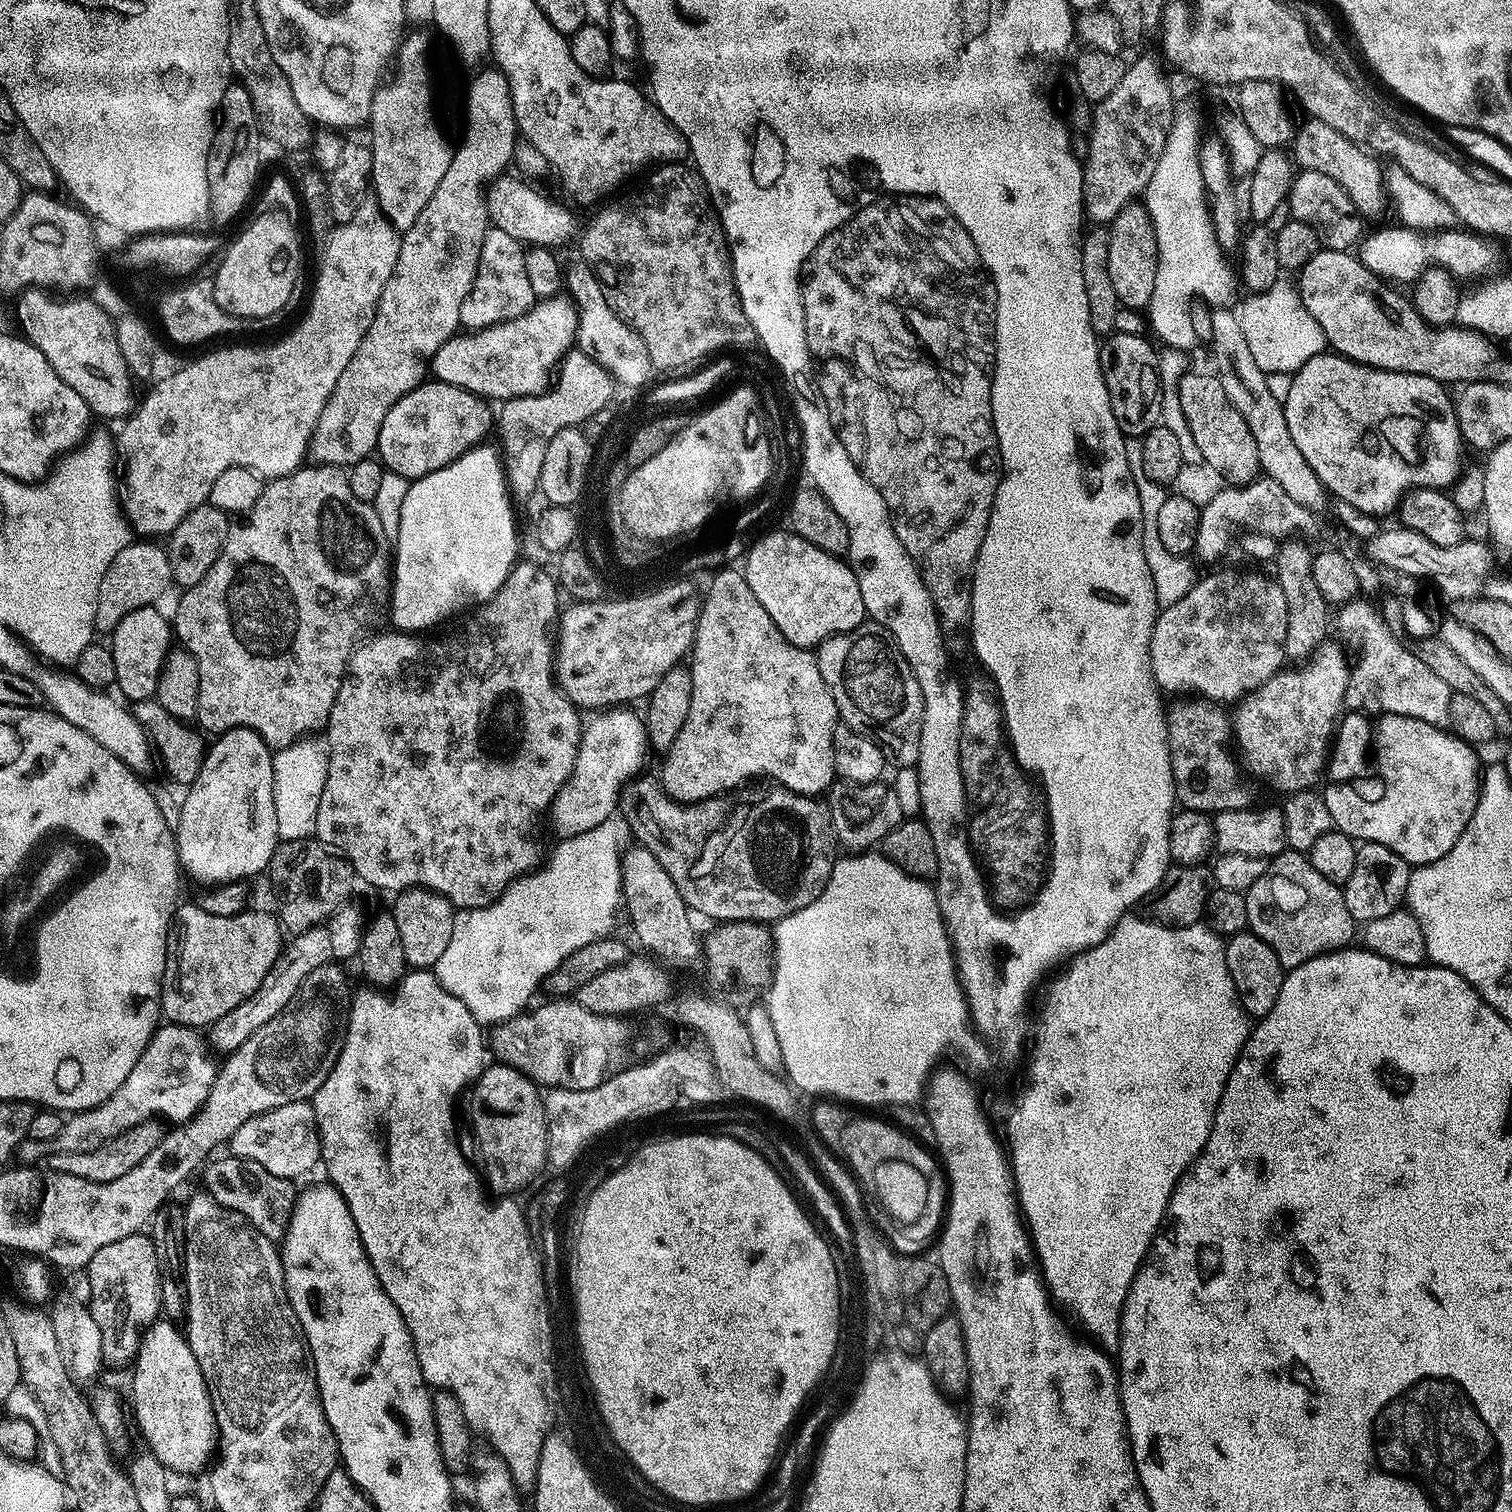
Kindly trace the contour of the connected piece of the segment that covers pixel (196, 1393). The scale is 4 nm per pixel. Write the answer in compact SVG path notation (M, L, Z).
M157 1318L144 1329L140 1349L131 1369L133 1388L130 1397L136 1411L136 1424L144 1435L147 1451L164 1464L169 1473L200 1472L209 1467L210 1452L218 1442L216 1415L198 1358L190 1350L188 1337L167 1318Z

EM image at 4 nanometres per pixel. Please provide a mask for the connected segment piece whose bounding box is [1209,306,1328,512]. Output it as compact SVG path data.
M1226 306L1215 307L1211 314L1211 325L1213 333L1209 343L1214 352L1216 366L1214 374L1222 383L1222 390L1225 391L1231 404L1242 414L1242 418L1250 428L1250 434L1253 435L1257 445L1261 471L1267 479L1278 482L1278 486L1282 486L1282 490L1285 490L1294 502L1315 512L1322 511L1321 509L1326 508L1328 504L1327 489L1314 474L1314 470L1310 469L1306 458L1290 437L1283 401L1278 394L1277 396L1274 394L1268 384L1267 373L1261 370L1251 356L1250 346L1247 345L1235 311Z

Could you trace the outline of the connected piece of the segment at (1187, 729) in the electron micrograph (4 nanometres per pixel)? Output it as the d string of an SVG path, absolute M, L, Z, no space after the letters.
M1215 702L1192 703L1171 707L1166 714L1172 785L1177 801L1184 808L1209 814L1253 807L1252 788L1240 773L1242 764L1234 751L1234 724L1229 713L1227 716L1224 713L1227 711Z

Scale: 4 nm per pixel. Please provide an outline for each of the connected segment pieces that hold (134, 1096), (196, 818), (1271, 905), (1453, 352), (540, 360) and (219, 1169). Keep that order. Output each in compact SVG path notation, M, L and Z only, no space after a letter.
M165 1023L157 1027L146 1050L142 1050L142 1058L138 1058L134 1070L130 1070L126 1077L126 1082L122 1082L122 1086L118 1086L106 1102L73 1112L65 1119L62 1134L58 1134L54 1142L55 1151L82 1154L98 1150L98 1146L147 1120L159 1118L161 1121L173 1120L172 1124L176 1126L188 1124L203 1108L218 1071L218 1060L212 1057L214 1052L209 1041L200 1036L203 1035L197 1029L181 1024Z
M231 728L228 732L221 732L211 741L210 747L205 751L202 770L198 770L198 778L187 785L184 801L180 804L180 817L174 820L174 835L176 837L176 854L180 858L180 867L185 873L190 872L196 879L204 880L207 885L231 884L233 882L247 881L247 876L256 876L265 871L274 854L277 844L281 843L278 834L278 814L274 810L274 768L272 766L273 749L253 728Z
M1285 850L1268 860L1268 869L1254 886L1244 893L1246 898L1246 918L1248 928L1262 942L1266 942L1278 954L1278 962L1285 970L1291 970L1310 962L1314 958L1324 956L1327 952L1338 952L1349 947L1358 936L1358 921L1346 910L1346 898L1341 885L1330 882L1314 870L1307 855L1303 852Z
M1324 248L1314 254L1314 258L1310 258L1310 262L1306 262L1304 268L1299 269L1298 291L1302 298L1302 306L1306 306L1306 310L1310 314L1310 318L1314 318L1314 322L1318 322L1318 326L1322 326L1322 334L1326 341L1327 347L1335 352L1338 356L1345 356L1347 360L1353 360L1356 364L1365 364L1371 368L1381 368L1387 372L1405 372L1406 374L1422 374L1429 376L1438 381L1439 384L1445 386L1463 385L1465 382L1475 382L1485 379L1489 375L1488 371L1492 368L1492 344L1493 341L1479 334L1470 334L1468 329L1463 326L1449 326L1433 330L1432 326L1425 323L1420 317L1416 308L1412 305L1411 299L1407 295L1399 296L1394 292L1393 287L1387 286L1382 280L1378 279L1369 268L1361 262L1359 255L1353 254L1351 251L1335 252L1329 248Z
M558 295L533 304L529 312L514 320L464 335L468 336L457 334L438 346L430 361L435 379L489 401L536 396L545 391L553 368L576 343L576 306L571 299Z
M231 1154L225 1156L225 1160L213 1159L207 1165L206 1191L222 1206L241 1212L259 1232L266 1234L266 1238L274 1242L283 1241L289 1232L289 1224L296 1209L298 1188L295 1188L295 1183L278 1174L270 1174L270 1170L266 1170L266 1166L261 1166L258 1162L250 1162Z

